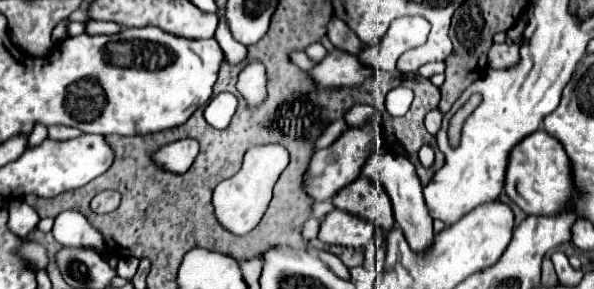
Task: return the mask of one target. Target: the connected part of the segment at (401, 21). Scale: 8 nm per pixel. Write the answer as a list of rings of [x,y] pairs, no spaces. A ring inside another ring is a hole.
[[[401,17],[395,19],[376,49],[367,46],[357,55],[363,65],[375,67],[381,71],[391,72],[396,69],[401,53],[411,47],[425,43],[431,27],[427,19],[421,17]],[[374,51],[377,51],[374,57]]]

